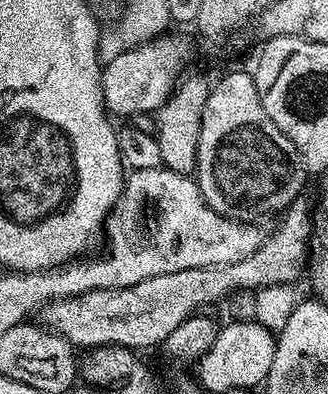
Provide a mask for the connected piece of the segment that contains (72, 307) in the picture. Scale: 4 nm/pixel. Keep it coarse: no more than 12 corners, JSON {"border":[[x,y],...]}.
{"border":[[304,198],[242,262],[92,288],[41,308],[76,350],[163,345],[238,291],[295,285]]}

